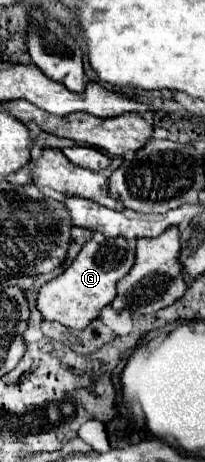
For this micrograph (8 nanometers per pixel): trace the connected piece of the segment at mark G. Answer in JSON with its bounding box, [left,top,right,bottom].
[36,238,134,328]

